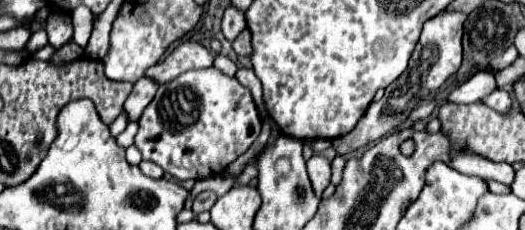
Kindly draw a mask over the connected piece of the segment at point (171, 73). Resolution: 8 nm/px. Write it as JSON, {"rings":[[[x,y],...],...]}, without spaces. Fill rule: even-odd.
{"rings":[[[184,41],[164,61],[150,67],[146,71],[146,75],[158,83],[168,83],[190,69],[212,67],[212,59],[214,59],[214,55],[204,45],[200,45],[196,41]]]}

